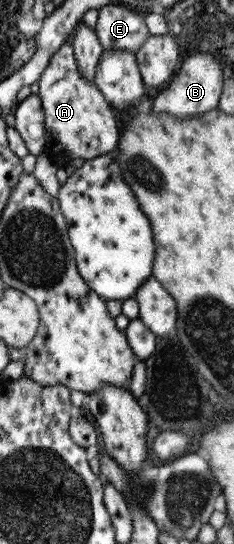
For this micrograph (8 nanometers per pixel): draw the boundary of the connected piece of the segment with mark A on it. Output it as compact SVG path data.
M68 42L53 52L37 82L44 117L44 149L49 156L64 152L62 155L67 155L69 161L74 158L93 159L115 148L119 135L117 116L95 84L79 73L73 48Z

